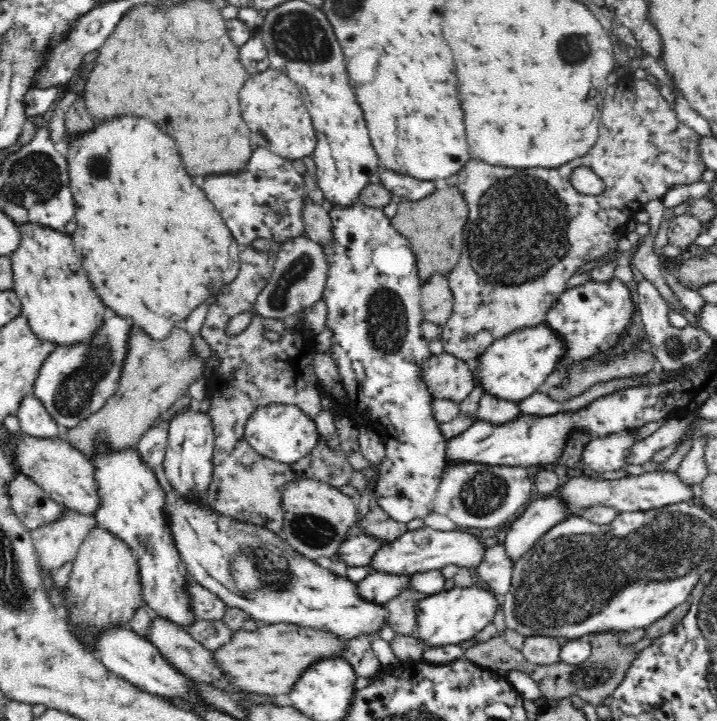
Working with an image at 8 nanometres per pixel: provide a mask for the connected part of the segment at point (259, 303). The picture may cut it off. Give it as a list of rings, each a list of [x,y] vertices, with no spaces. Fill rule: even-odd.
[[[304,234],[281,243],[281,249],[276,255],[272,275],[267,286],[258,294],[254,312],[264,318],[282,321],[286,316],[303,313],[322,299],[329,266],[322,253],[322,246]]]

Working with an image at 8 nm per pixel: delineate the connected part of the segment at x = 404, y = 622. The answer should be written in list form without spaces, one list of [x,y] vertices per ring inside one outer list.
[[[402,591],[385,604],[388,624],[396,633],[410,635],[415,632],[417,618],[414,613],[414,602],[418,599],[416,592]]]

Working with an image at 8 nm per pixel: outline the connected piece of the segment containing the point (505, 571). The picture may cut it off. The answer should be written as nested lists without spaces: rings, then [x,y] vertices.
[[[493,544],[485,550],[484,560],[477,566],[477,574],[499,597],[511,588],[514,560],[509,558],[503,544]]]

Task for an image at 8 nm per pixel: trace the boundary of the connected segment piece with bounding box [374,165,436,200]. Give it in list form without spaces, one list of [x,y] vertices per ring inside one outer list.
[[[381,165],[378,166],[374,180],[380,182],[392,195],[409,200],[420,200],[436,190],[436,184],[432,181],[418,180]]]

